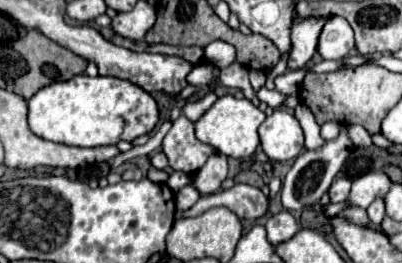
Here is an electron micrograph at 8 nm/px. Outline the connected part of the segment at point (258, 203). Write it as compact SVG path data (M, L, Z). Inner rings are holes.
M235 183L231 189L225 191L215 191L211 195L203 195L199 197L199 201L189 207L187 211L177 211L175 219L185 219L185 217L197 217L201 213L205 213L211 207L227 207L231 209L239 219L259 219L267 213L269 207L269 197L263 195L261 189L245 185L245 183Z

